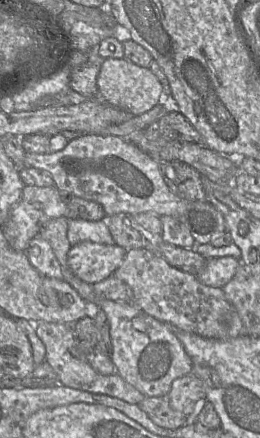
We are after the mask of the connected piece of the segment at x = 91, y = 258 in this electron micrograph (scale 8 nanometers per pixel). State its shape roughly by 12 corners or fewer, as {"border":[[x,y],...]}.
{"border":[[84,241],[67,263],[94,285],[114,274],[126,252],[116,244]]}

